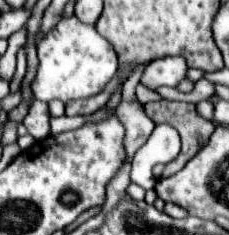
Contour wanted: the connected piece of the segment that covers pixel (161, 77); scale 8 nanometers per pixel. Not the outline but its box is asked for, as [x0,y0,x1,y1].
[140,58,186,90]

